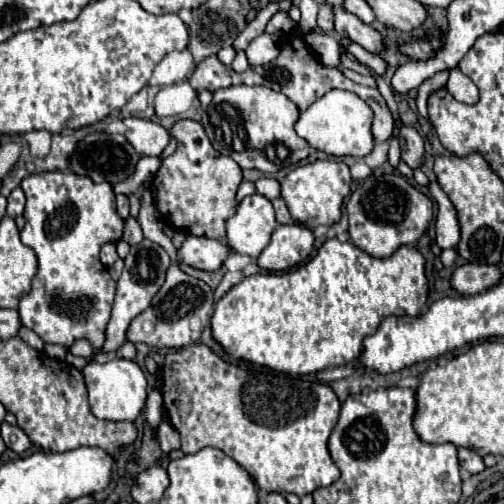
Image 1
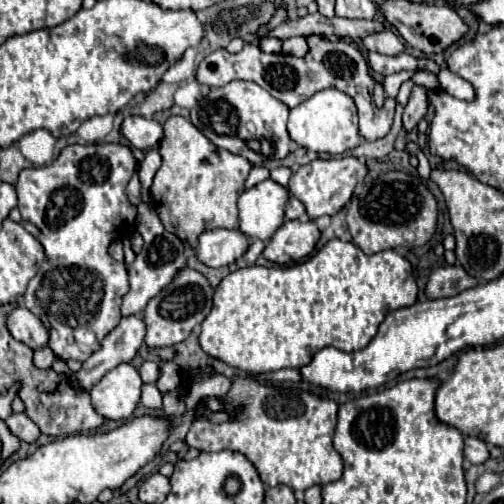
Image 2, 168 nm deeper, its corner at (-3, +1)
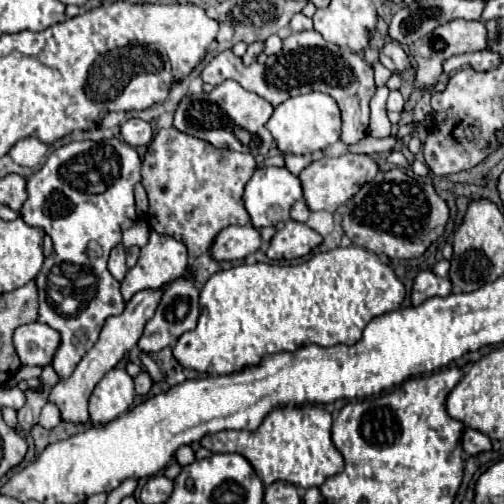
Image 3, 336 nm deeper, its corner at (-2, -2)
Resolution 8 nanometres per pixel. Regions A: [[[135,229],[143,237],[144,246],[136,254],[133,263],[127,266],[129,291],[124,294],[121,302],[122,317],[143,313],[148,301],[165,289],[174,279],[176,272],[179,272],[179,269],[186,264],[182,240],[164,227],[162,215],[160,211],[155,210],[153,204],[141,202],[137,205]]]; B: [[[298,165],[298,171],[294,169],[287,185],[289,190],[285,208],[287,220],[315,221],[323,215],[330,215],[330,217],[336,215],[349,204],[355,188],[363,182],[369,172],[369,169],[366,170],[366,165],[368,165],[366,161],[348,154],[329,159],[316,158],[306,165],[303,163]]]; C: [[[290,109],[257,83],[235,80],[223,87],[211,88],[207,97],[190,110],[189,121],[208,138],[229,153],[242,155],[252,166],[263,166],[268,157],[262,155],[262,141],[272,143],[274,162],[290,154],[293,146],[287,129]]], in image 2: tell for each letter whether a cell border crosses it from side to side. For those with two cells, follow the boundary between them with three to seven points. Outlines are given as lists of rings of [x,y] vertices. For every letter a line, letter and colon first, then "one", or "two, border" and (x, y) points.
A: one
B: two, border (289, 194), (295, 196), (302, 203), (307, 218)
C: one

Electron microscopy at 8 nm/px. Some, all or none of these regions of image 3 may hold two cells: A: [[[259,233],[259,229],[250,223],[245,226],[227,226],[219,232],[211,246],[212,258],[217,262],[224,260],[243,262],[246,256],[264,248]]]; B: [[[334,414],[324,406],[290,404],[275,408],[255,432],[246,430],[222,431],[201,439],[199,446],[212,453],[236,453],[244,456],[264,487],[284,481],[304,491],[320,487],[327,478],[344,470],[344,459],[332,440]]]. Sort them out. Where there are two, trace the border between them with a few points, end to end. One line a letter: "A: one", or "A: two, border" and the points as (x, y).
A: one
B: one

